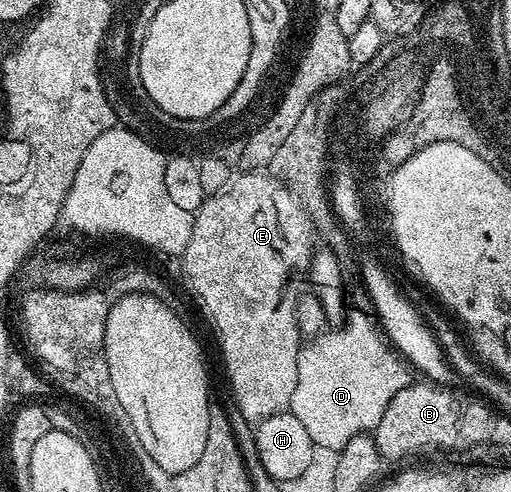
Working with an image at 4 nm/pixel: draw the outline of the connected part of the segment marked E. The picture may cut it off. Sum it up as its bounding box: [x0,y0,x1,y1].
[180,172,316,424]

